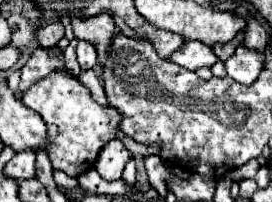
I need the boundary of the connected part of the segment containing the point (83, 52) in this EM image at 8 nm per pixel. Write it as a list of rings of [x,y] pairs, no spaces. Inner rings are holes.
[[[78,41],[76,53],[78,53],[78,63],[82,69],[92,69],[98,63],[96,49],[94,45],[90,45],[90,41]]]

